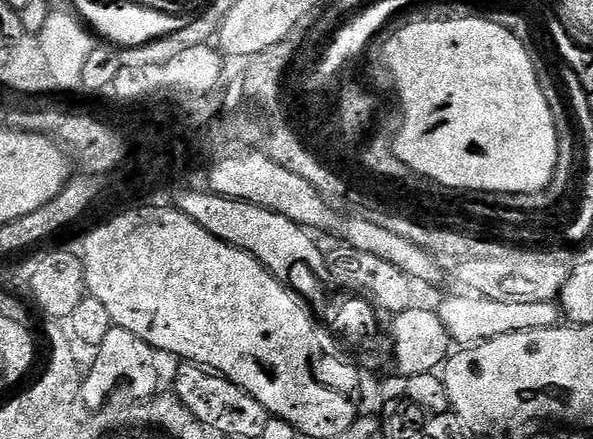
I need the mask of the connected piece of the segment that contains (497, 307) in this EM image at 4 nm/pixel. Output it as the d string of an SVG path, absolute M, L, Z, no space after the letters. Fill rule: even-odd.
M473 293L450 295L444 298L436 310L453 342L460 345L479 344L498 335L514 331L557 328L564 319L563 309L557 300L542 303L514 303L490 300Z

